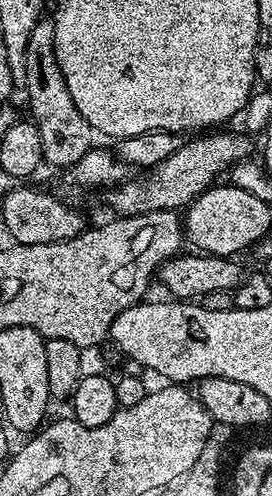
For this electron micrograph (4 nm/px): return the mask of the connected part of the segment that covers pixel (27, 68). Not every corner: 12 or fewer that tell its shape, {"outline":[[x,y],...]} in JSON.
{"outline":[[40,18],[22,91],[44,163],[71,169],[98,133],[58,65],[55,18]]}

